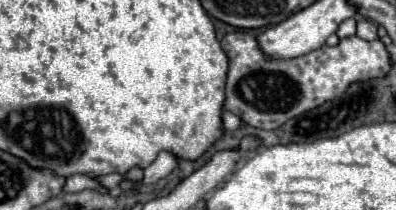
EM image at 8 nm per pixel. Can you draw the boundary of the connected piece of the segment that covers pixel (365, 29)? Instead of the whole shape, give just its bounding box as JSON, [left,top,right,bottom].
[357,20,377,40]

